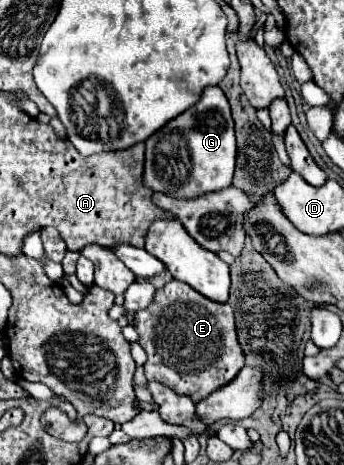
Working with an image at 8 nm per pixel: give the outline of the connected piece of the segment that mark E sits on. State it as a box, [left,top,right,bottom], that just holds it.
[134,279,244,403]

